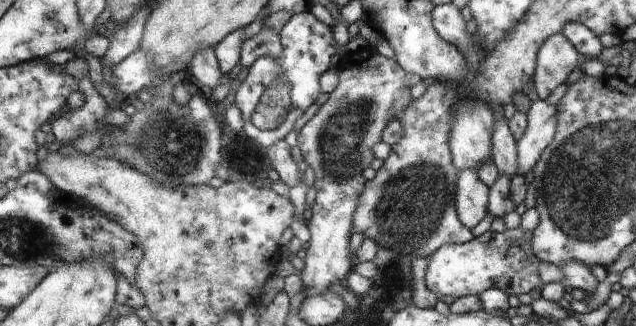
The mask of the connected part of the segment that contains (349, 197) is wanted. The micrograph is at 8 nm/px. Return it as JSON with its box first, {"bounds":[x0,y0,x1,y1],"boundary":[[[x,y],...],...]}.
{"bounds":[296,45,411,297],"boundary":[[[372,45],[343,54],[337,68],[337,87],[324,98],[313,119],[309,119],[298,132],[296,146],[301,150],[303,160],[313,169],[317,190],[316,199],[311,203],[313,217],[305,226],[311,239],[305,268],[300,273],[306,297],[321,294],[329,283],[349,276],[349,237],[367,183],[362,174],[373,161],[371,147],[381,141],[387,123],[393,119],[401,120],[411,104],[404,70],[394,58],[383,57]]]}

